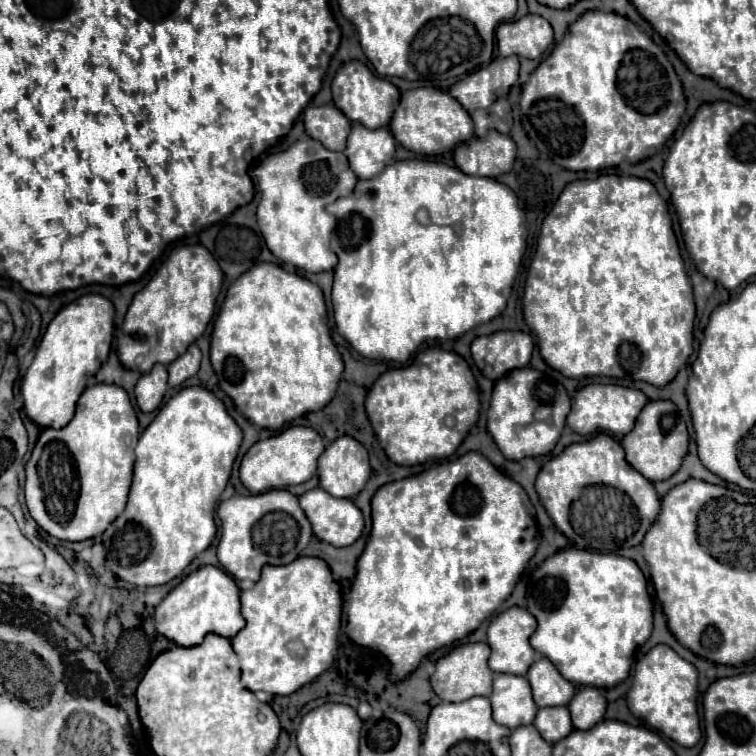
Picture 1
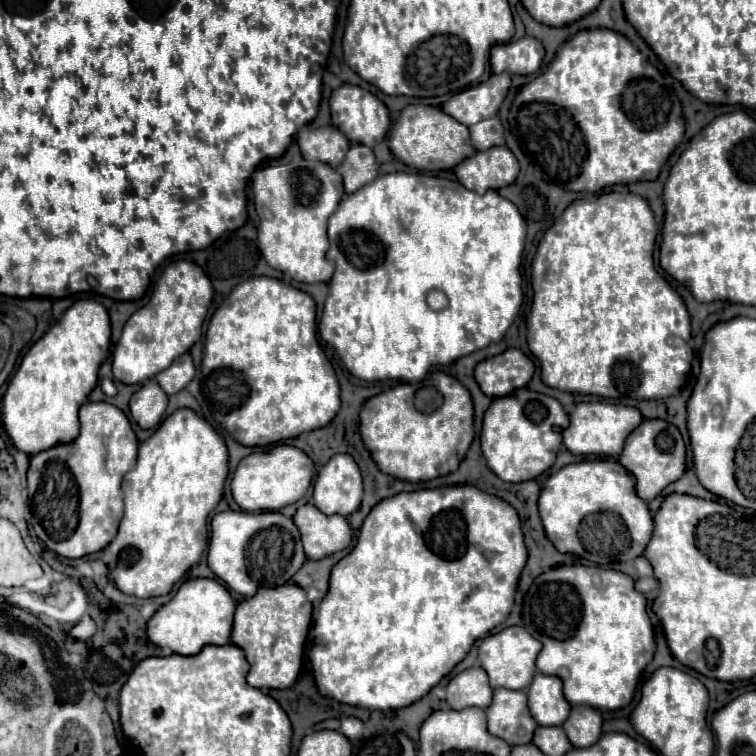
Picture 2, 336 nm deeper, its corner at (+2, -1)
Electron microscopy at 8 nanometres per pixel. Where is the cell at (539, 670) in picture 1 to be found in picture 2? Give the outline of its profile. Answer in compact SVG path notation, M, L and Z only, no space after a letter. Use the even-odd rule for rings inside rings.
M537 673L527 691L529 711L539 725L563 725L569 717L571 705L563 697L563 683L559 677Z

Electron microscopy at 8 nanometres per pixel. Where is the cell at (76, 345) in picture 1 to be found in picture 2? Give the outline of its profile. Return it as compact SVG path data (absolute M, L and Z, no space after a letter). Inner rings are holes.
M79 299L27 351L1 401L3 427L15 449L37 455L53 445L77 439L77 411L97 385L97 373L109 353L109 341L111 325L105 307L93 299Z

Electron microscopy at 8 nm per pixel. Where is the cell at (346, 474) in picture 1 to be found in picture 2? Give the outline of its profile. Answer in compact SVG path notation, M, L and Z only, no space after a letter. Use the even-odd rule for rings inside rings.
M333 455L313 485L313 503L325 515L347 517L359 509L363 479L351 455Z

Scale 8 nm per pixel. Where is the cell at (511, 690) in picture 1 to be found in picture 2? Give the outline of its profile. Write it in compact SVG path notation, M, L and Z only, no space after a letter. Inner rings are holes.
M495 689L493 703L487 707L487 729L491 735L505 739L509 745L531 743L537 723L529 715L525 691Z

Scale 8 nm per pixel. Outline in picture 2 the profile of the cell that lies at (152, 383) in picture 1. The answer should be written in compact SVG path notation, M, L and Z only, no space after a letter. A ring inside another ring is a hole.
M149 379L141 389L137 389L129 401L131 415L135 423L141 429L151 429L159 425L165 409L167 409L167 395L165 391L155 383L155 379Z

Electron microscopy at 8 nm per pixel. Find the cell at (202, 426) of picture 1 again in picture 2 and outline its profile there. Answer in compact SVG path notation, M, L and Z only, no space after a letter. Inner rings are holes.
M179 409L169 415L159 429L139 445L137 465L125 475L123 481L125 515L115 539L107 545L109 575L123 593L135 597L167 595L187 573L187 569L197 565L207 547L207 517L223 495L227 473L225 441L203 417L191 409Z

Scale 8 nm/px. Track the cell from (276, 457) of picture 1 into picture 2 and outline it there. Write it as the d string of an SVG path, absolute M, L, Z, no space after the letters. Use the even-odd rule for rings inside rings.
M275 445L269 451L259 451L241 459L231 481L231 493L235 503L243 511L249 513L279 511L299 501L309 489L311 479L313 479L313 463L301 449L291 445Z

